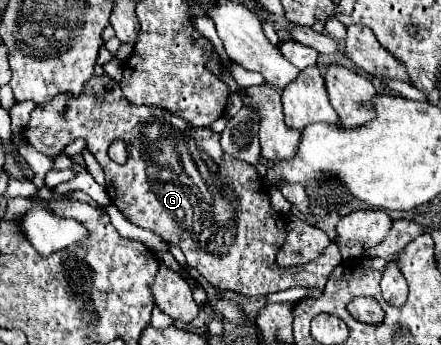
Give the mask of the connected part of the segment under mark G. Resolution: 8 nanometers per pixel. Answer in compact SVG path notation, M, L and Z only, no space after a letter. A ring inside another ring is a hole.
M109 75L93 77L93 79L85 85L85 93L83 93L79 99L69 99L67 95L57 95L53 101L49 101L49 103L45 103L45 105L41 105L41 107L37 105L37 107L31 111L31 121L27 123L27 127L25 127L25 131L23 131L23 137L25 137L37 151L41 151L43 155L49 155L49 157L59 155L59 153L61 153L73 139L77 139L77 137L87 139L87 149L95 155L95 159L99 161L99 165L101 165L103 171L105 171L105 181L107 181L107 187L105 187L105 189L107 189L107 195L109 195L111 201L121 209L121 213L123 213L131 223L135 223L135 225L139 225L139 227L143 227L143 229L151 229L153 233L161 235L167 243L179 245L181 251L183 251L185 257L187 257L187 265L193 267L205 281L209 281L209 283L211 283L215 289L219 289L219 291L235 291L235 293L241 293L241 295L269 295L269 293L277 293L277 291L283 291L283 289L289 289L289 287L321 287L321 289L323 289L325 283L327 283L327 279L329 279L329 275L331 275L331 271L341 263L341 253L337 253L335 243L331 243L331 245L327 247L325 255L321 255L321 257L315 259L315 261L305 263L303 267L279 267L277 261L275 261L275 255L277 255L277 251L281 249L281 243L285 243L285 235L287 235L287 231L285 231L285 221L283 221L281 215L271 207L271 203L269 203L269 191L261 185L259 175L257 175L257 169L255 169L253 165L241 161L241 159L233 159L231 155L227 155L227 153L221 149L219 133L213 133L209 127L205 127L205 129L203 129L203 127L193 127L193 125L187 123L185 119L175 117L175 115L171 115L171 113L167 113L167 111L163 111L163 109L159 109L159 107L135 107L135 105L131 105L131 103L123 97L119 83L113 81ZM119 137L127 141L127 149L129 149L129 159L127 159L125 165L113 163L113 161L109 159L109 155L107 155L107 147L109 147L115 139L119 139ZM189 141L193 141L193 143L197 145L197 149L199 149L199 155L201 155L201 171L199 171L199 165L197 165L195 157L189 153Z

